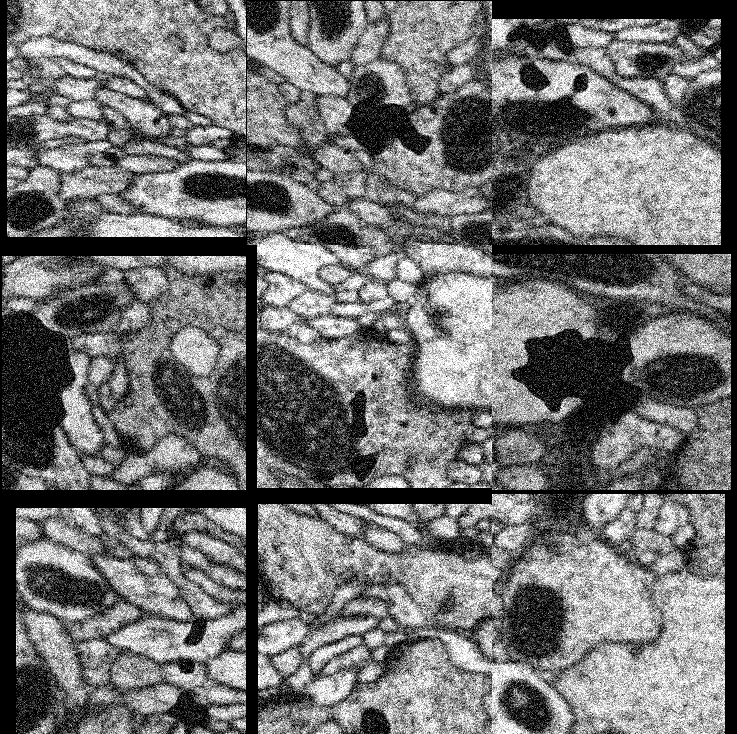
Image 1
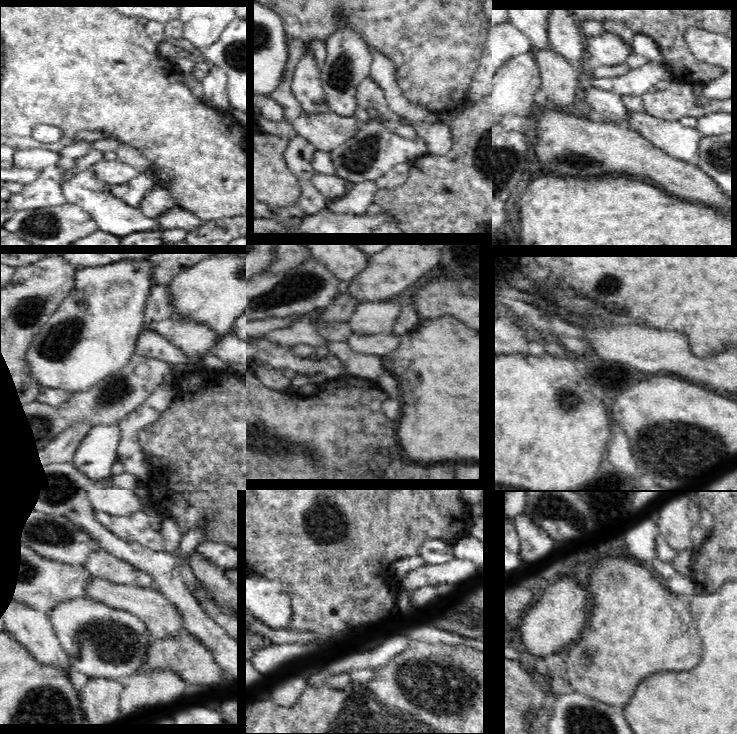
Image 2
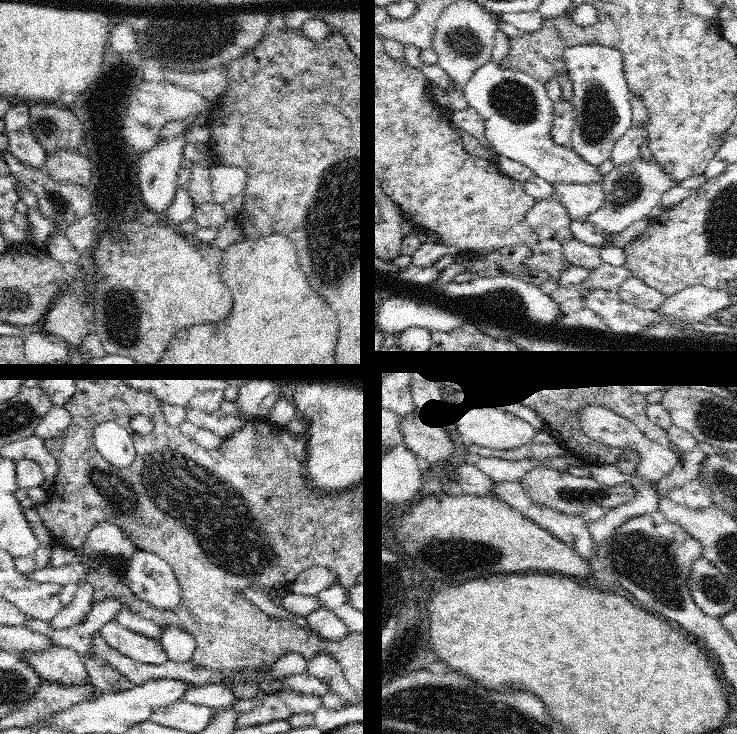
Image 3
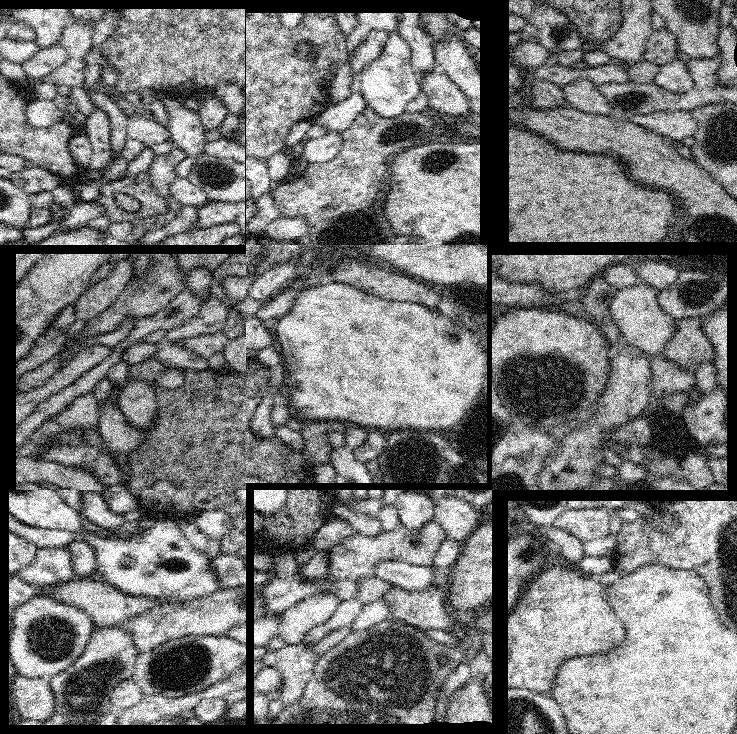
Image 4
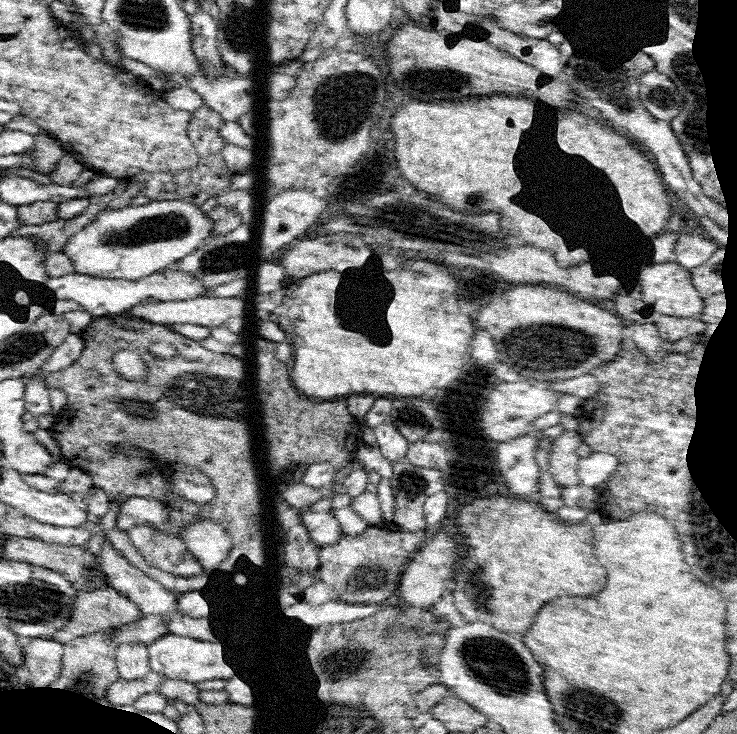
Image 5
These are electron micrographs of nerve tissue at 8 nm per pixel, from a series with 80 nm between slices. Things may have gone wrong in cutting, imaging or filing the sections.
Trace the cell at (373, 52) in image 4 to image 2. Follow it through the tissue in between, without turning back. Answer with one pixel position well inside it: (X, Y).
(506, 41)

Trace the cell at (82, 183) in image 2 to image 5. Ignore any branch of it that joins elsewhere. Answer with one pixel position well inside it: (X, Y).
(16, 190)

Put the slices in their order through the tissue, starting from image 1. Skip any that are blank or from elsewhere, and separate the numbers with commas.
1, 3, 5, 2, 4

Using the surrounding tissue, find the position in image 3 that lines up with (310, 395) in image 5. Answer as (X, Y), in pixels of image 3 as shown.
(319, 494)

